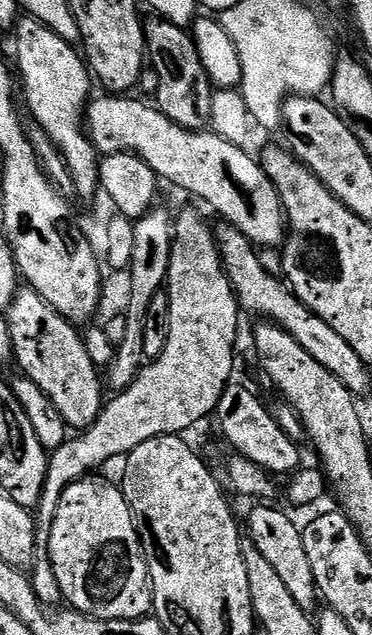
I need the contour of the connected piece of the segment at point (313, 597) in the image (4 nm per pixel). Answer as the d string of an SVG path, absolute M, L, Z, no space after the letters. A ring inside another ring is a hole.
M269 506L254 507L257 509L250 514L247 539L255 546L255 550L259 550L259 554L263 554L263 559L279 573L279 579L287 586L287 591L291 594L291 598L295 598L297 605L299 605L304 612L310 614L316 613L319 608L319 593L317 590L317 583L315 582L315 574L311 571L311 561L307 559L307 550L303 547L301 528L287 513L280 512L277 508L265 507Z

